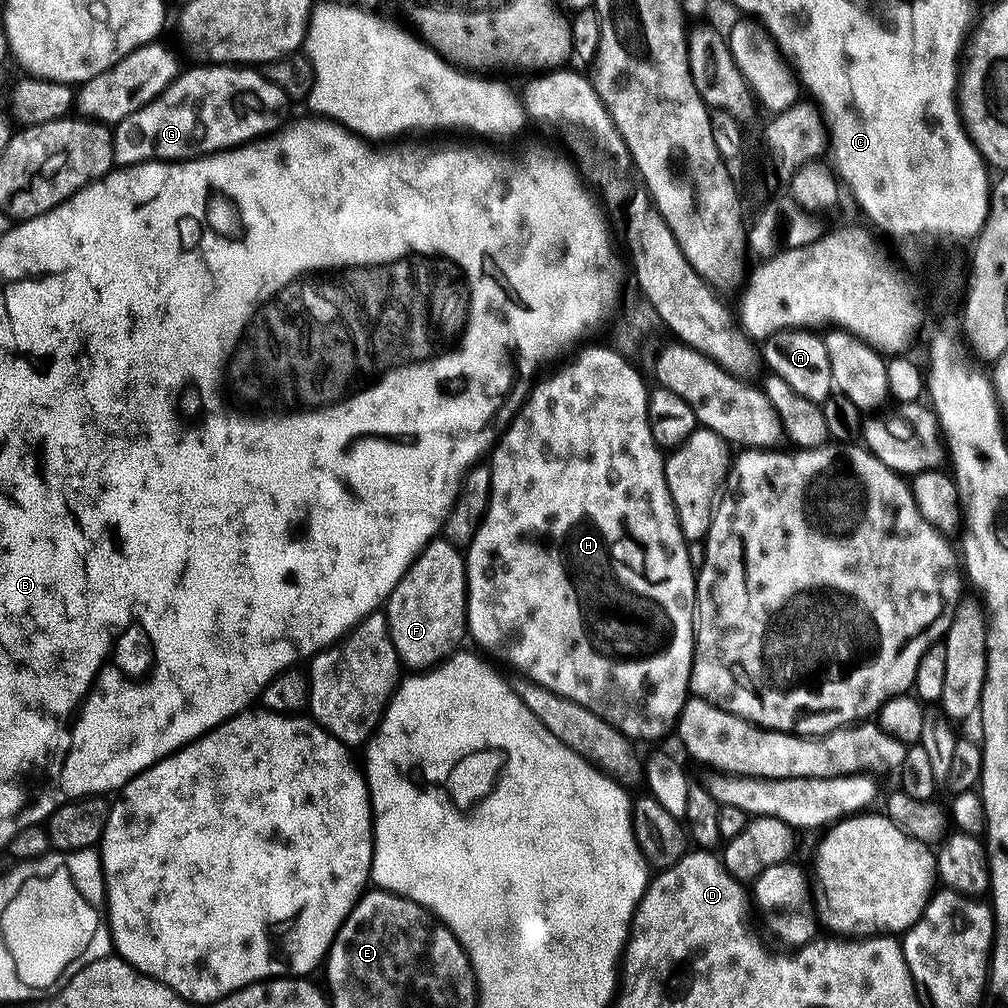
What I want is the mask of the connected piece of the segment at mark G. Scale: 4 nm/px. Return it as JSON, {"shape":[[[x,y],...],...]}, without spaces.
{"shape":[[[192,66],[189,72],[181,71],[176,79],[164,89],[160,95],[155,96],[149,104],[143,104],[134,114],[130,114],[119,124],[115,125],[112,133],[112,158],[117,165],[127,166],[130,164],[142,164],[149,160],[163,160],[165,162],[179,162],[182,160],[195,160],[201,156],[207,156],[214,152],[222,152],[230,148],[247,144],[257,138],[263,138],[279,129],[282,121],[280,115],[284,112],[286,97],[274,82],[270,82],[259,70],[252,66]]]}

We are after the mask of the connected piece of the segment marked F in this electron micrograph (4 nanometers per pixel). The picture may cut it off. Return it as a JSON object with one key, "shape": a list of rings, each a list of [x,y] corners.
{"shape":[[[443,538],[432,540],[394,586],[386,601],[388,636],[396,658],[408,670],[431,670],[466,640],[468,581],[461,549]]]}

